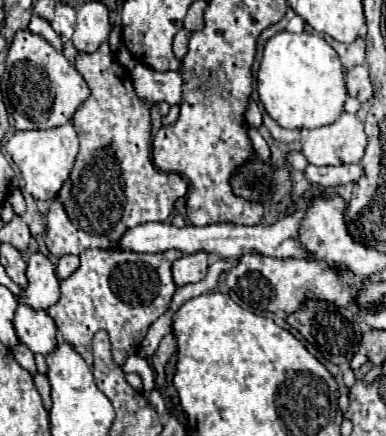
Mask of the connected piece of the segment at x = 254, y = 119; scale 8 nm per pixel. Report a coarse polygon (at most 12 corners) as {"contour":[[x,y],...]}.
{"contour":[[254,102],[246,112],[246,122],[252,128],[260,128],[262,114]]}

